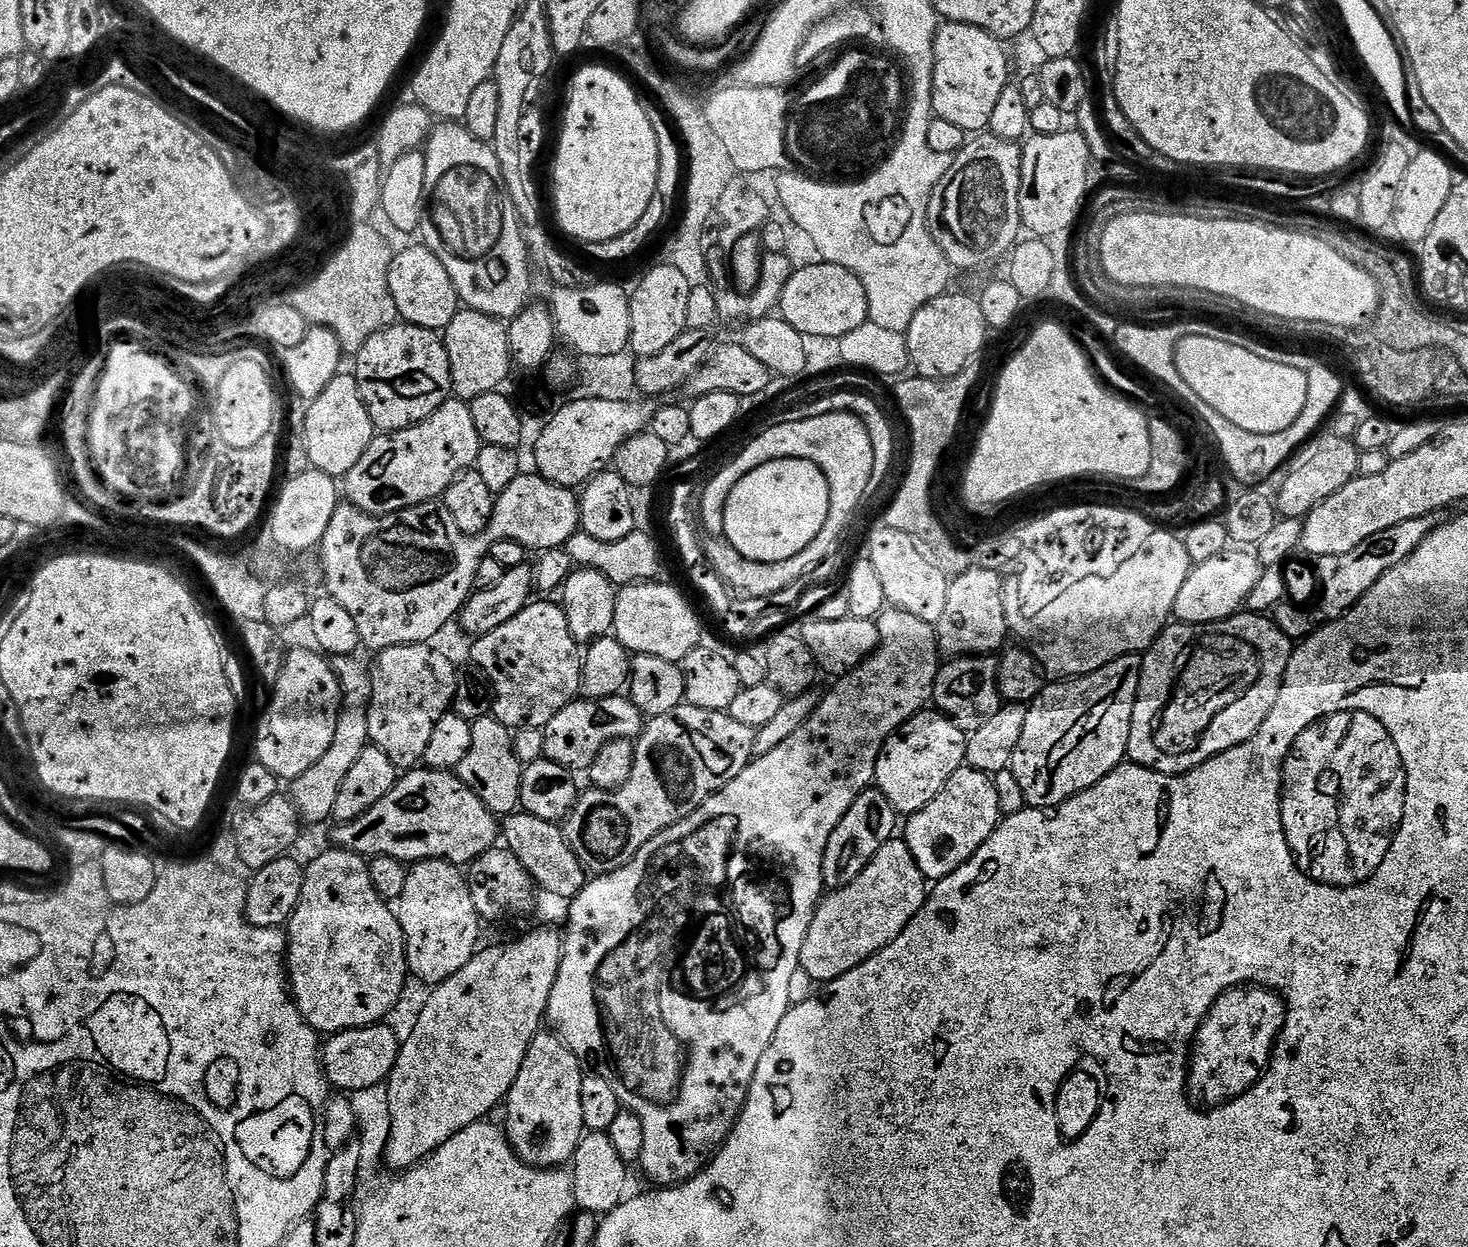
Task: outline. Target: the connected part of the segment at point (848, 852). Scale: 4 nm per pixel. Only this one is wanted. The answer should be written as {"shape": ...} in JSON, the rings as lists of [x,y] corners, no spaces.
{"shape":[[[861,791],[860,796],[850,806],[850,810],[846,810],[842,822],[838,822],[834,834],[830,834],[826,842],[826,850],[822,858],[822,878],[825,889],[835,890],[850,886],[850,882],[854,882],[858,874],[866,870],[866,866],[874,858],[874,854],[878,854],[884,841],[893,839],[892,819],[894,813],[884,799],[875,791]]]}

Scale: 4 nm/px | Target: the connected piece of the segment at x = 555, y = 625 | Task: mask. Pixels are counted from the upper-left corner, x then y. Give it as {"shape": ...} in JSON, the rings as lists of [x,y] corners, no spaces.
{"shape":[[[529,603],[518,615],[510,618],[510,622],[502,622],[494,630],[484,636],[475,637],[471,641],[472,660],[484,671],[488,684],[492,687],[491,715],[501,726],[509,730],[522,728],[542,728],[575,699],[580,686],[580,664],[578,652],[576,656],[577,641],[572,639],[567,627],[562,621],[559,611],[556,612],[548,604]]]}

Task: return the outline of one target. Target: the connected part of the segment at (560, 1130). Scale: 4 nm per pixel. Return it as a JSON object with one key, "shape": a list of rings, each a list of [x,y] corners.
{"shape":[[[529,1051],[524,1057],[518,1074],[510,1086],[508,1095],[502,1104],[504,1112],[503,1135],[508,1141],[508,1147],[515,1153],[517,1160],[529,1168],[541,1170],[556,1170],[573,1159],[576,1155],[576,1146],[582,1139],[582,1117],[580,1114],[580,1102],[574,1095],[574,1088],[568,1085],[568,1076],[564,1068],[548,1052]]]}

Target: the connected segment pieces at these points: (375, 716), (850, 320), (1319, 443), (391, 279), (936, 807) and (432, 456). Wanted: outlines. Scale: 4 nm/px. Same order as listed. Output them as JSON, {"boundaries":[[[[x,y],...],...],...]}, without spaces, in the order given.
{"boundaries":[[[[427,643],[385,648],[372,668],[372,693],[368,698],[368,739],[387,756],[408,756],[421,747],[428,731],[453,703],[458,679],[456,668]]],[[[815,263],[793,271],[780,292],[778,316],[805,338],[817,336],[821,342],[837,340],[860,328],[869,319],[870,304],[853,275],[833,264]]],[[[1320,434],[1308,440],[1286,464],[1288,473],[1280,484],[1280,493],[1274,496],[1276,512],[1286,520],[1303,520],[1318,505],[1326,502],[1330,494],[1338,494],[1346,482],[1355,480],[1360,452],[1354,445],[1352,440],[1343,440],[1331,434]]],[[[423,246],[404,248],[393,255],[388,267],[388,298],[401,321],[416,328],[443,330],[458,315],[458,301],[452,280],[446,270]]],[[[963,766],[925,808],[907,817],[902,839],[925,881],[939,882],[963,866],[986,843],[1001,819],[989,773],[973,772]]],[[[449,398],[425,420],[397,432],[377,435],[358,458],[354,470],[342,480],[347,503],[357,513],[384,516],[404,508],[427,504],[441,497],[457,478],[473,467],[482,447],[465,401]]]]}

